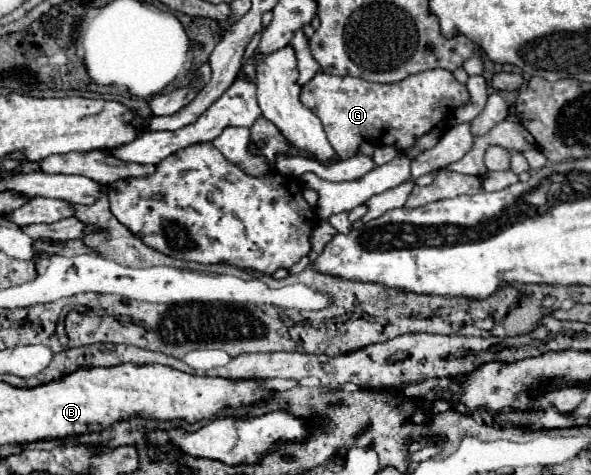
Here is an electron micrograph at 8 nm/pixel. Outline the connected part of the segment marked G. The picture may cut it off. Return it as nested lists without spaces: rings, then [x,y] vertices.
[[[442,68],[424,70],[394,84],[376,84],[354,76],[318,72],[302,86],[300,102],[320,118],[338,158],[348,160],[358,152],[362,142],[370,142],[372,146],[396,146],[402,152],[412,148],[420,136],[448,120],[454,110],[466,106],[470,94],[450,70]]]

